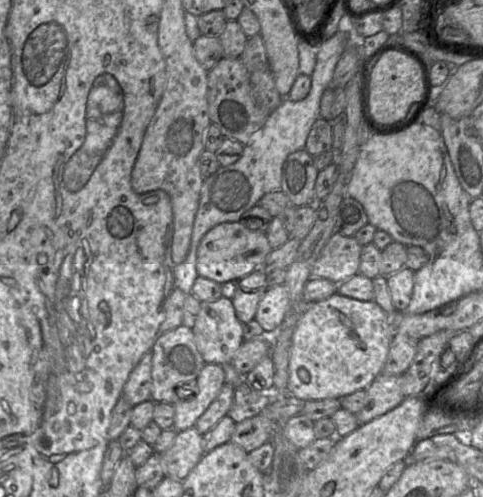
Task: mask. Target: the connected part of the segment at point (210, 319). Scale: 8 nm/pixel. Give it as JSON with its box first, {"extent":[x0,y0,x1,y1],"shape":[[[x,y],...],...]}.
{"extent":[192,297,244,364],"shape":[[[220,297],[215,301],[202,301],[200,311],[192,327],[195,342],[205,363],[231,364],[244,342],[243,324],[236,316],[232,299]]]}

